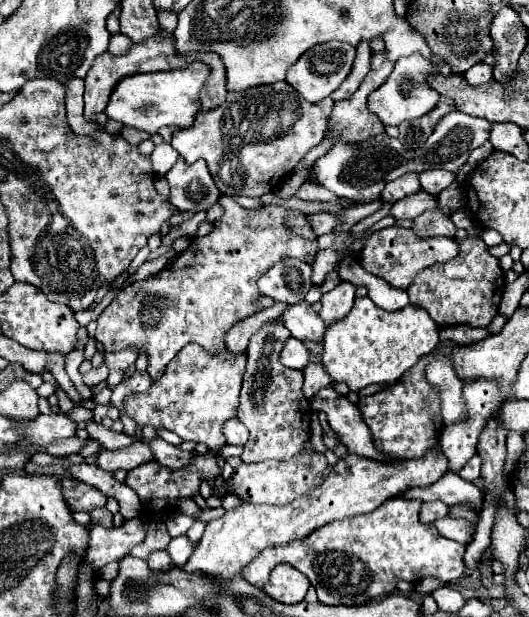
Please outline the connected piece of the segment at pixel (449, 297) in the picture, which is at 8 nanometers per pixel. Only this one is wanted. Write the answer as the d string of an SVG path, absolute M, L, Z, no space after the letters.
M474 235L458 241L458 255L454 259L422 269L408 287L412 305L426 309L440 327L462 323L470 327L488 327L492 317L498 313L502 293L504 271L500 269L498 259L488 253L486 243Z

